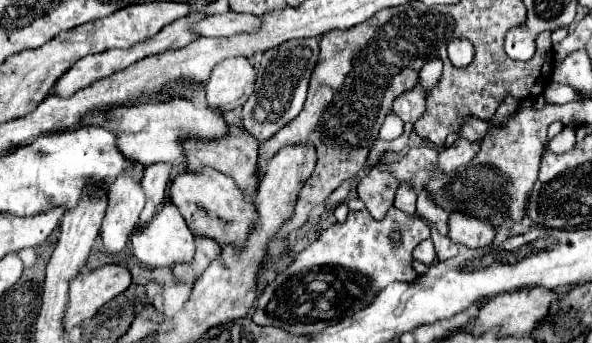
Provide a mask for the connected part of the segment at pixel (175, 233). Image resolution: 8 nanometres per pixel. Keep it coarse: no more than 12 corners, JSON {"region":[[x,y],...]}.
{"region":[[164,204],[130,236],[134,256],[152,268],[190,262],[194,234]]}

